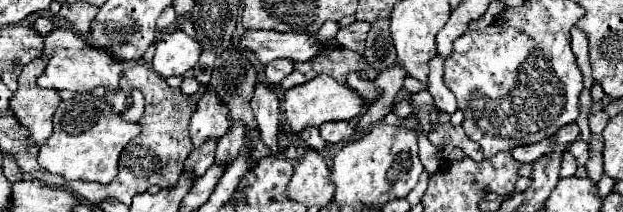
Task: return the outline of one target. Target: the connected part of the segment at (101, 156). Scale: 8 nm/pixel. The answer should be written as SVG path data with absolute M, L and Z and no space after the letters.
M77 93L75 99L61 101L53 123L53 135L39 149L39 165L53 175L63 175L67 181L95 181L101 185L117 177L119 155L141 129L137 123L127 123L121 115L111 113L111 107L91 93Z

